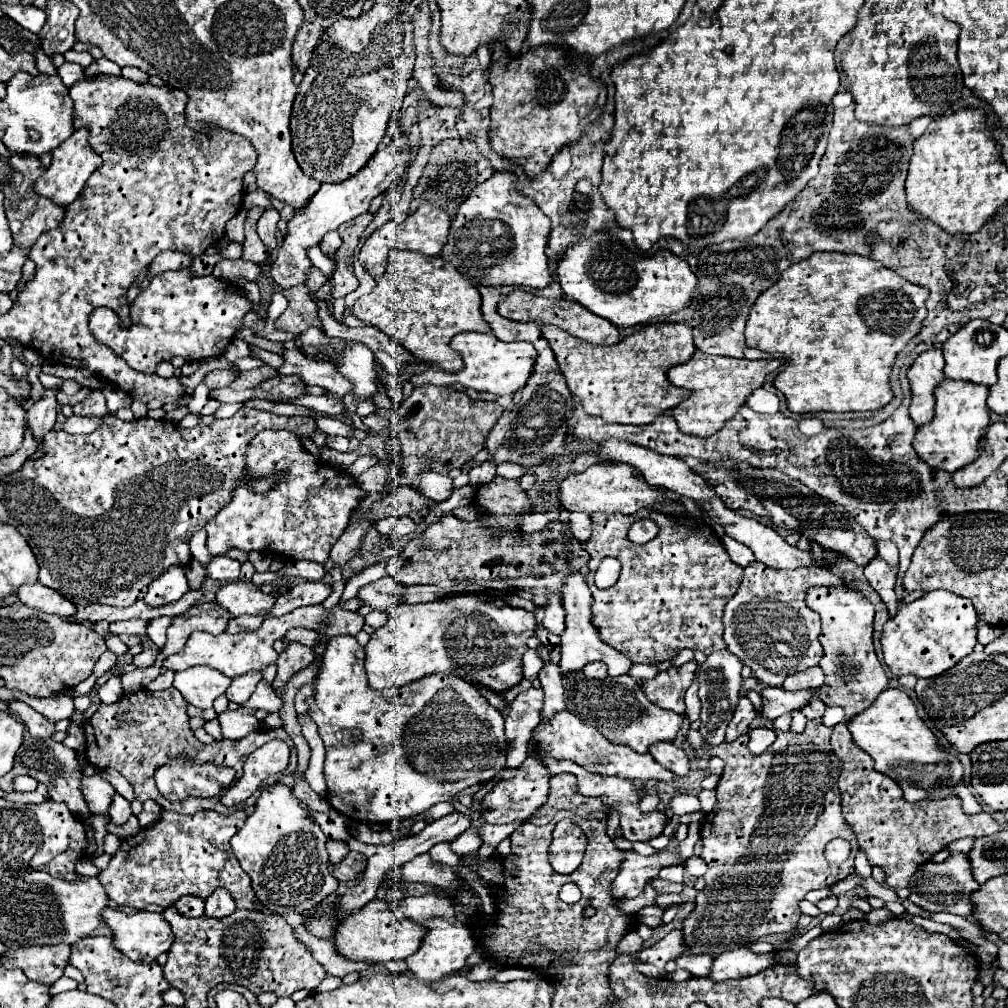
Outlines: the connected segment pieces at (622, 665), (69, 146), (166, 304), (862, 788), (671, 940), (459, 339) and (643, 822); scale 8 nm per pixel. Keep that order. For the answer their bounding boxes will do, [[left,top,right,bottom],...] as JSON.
[[560,572,632,676],[34,128,102,208],[90,268,252,374],[830,724,1000,888],[636,930,686,969],[410,332,536,398],[548,760,668,842]]

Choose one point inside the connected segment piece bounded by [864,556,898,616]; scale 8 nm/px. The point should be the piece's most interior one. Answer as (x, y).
(880, 574)

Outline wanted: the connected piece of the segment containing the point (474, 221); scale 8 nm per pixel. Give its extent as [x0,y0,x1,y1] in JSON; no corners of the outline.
[442,170,550,288]

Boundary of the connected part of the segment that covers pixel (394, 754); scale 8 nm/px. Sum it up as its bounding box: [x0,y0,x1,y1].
[310,636,506,822]

